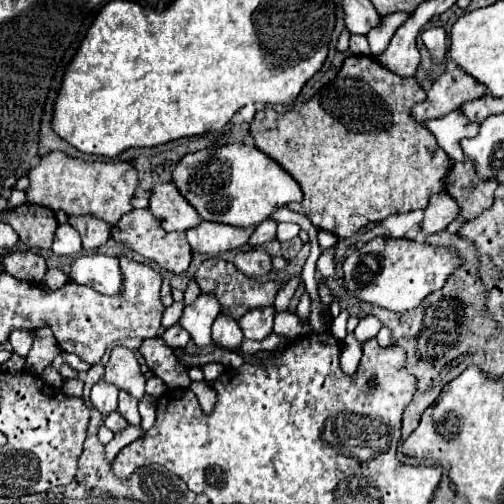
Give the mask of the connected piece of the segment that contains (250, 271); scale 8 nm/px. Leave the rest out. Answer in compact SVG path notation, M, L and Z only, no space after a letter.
M249 249L235 255L235 267L247 277L261 277L273 271L271 255L265 249Z

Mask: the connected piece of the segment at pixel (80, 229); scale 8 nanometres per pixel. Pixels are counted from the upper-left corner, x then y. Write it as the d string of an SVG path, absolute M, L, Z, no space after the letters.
M69 217L69 223L81 235L81 245L85 251L101 247L111 237L111 225L93 217Z

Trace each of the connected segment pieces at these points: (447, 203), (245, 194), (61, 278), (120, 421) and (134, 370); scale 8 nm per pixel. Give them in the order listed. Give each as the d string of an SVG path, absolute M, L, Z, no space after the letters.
M445 191L439 195L431 195L429 205L425 209L425 219L421 221L421 231L427 235L443 231L453 221L455 213L459 213L459 207Z
M229 143L185 155L173 171L173 183L205 221L233 227L255 227L269 219L275 209L303 199L297 181L281 165L271 163L265 153L243 143Z
M49 269L47 273L45 273L45 277L43 277L43 281L41 281L41 285L45 287L45 289L61 289L65 283L69 283L69 275L65 275L63 271L59 271L59 269Z
M115 411L113 415L107 415L107 417L105 417L105 425L107 425L113 433L119 433L119 431L123 431L123 429L127 427L127 421Z
M115 347L111 351L109 363L105 365L103 381L115 385L121 391L127 391L135 399L143 399L145 395L145 377L141 373L141 367L133 351L125 347Z

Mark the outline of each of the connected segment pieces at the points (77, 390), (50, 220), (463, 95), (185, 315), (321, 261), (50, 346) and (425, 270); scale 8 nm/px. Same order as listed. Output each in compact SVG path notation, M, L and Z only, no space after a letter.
M69 379L61 385L61 391L69 397L81 397L81 391L83 391L83 381L81 379Z
M25 203L3 213L1 219L13 227L20 240L31 250L51 249L57 229L57 219L51 209Z
M447 65L445 73L427 91L427 99L411 109L411 117L419 123L445 117L447 113L457 111L463 103L483 97L483 93L483 85L473 77L467 77L467 73L455 65Z
M199 295L193 305L187 305L179 317L179 325L187 329L197 347L213 345L211 325L219 315L219 301L211 295Z
M333 245L331 249L323 249L317 259L317 273L323 279L335 279L335 265L333 265L335 251L337 251L337 245Z
M41 329L39 333L35 333L35 341L33 347L29 351L29 355L25 357L25 371L41 377L43 371L53 363L53 359L61 353L57 341L53 339L49 329Z
M375 237L345 259L343 279L349 297L389 311L407 311L415 309L429 293L441 289L457 265L461 265L461 259L449 249L407 241L403 237Z

